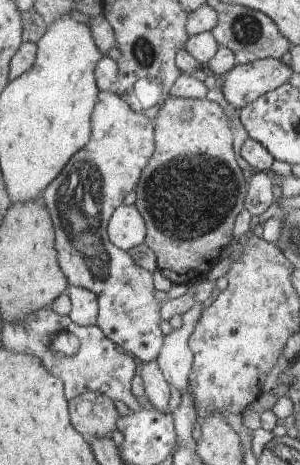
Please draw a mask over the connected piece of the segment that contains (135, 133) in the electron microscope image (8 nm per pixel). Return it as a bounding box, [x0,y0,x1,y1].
[42,90,165,364]

